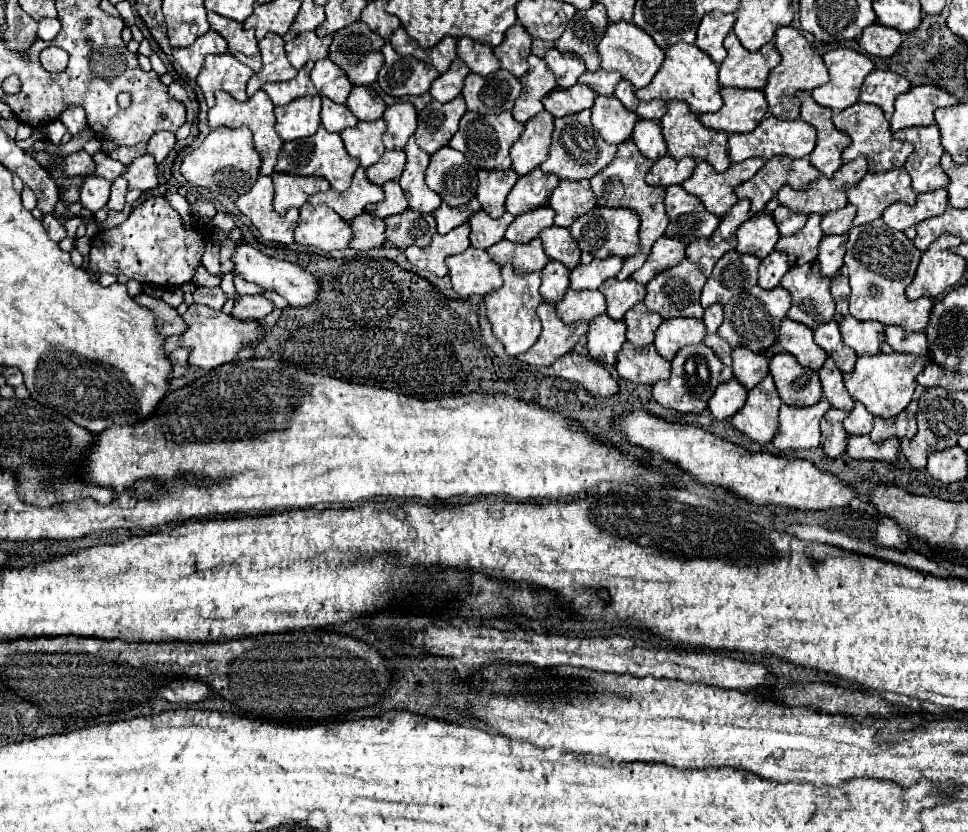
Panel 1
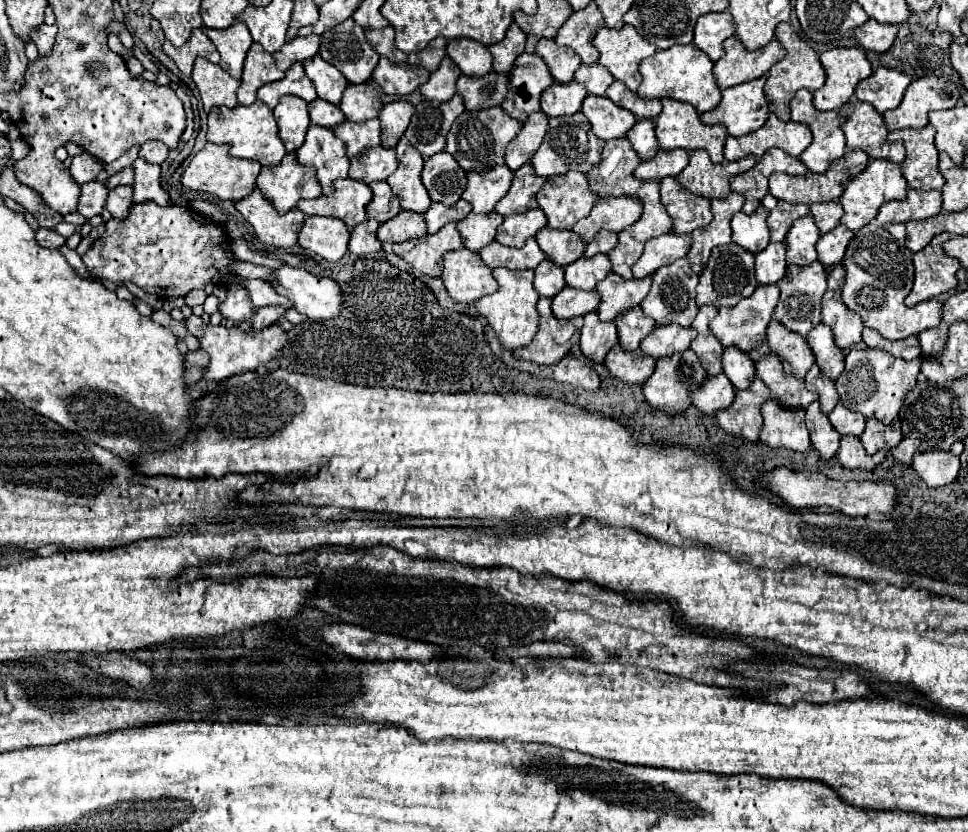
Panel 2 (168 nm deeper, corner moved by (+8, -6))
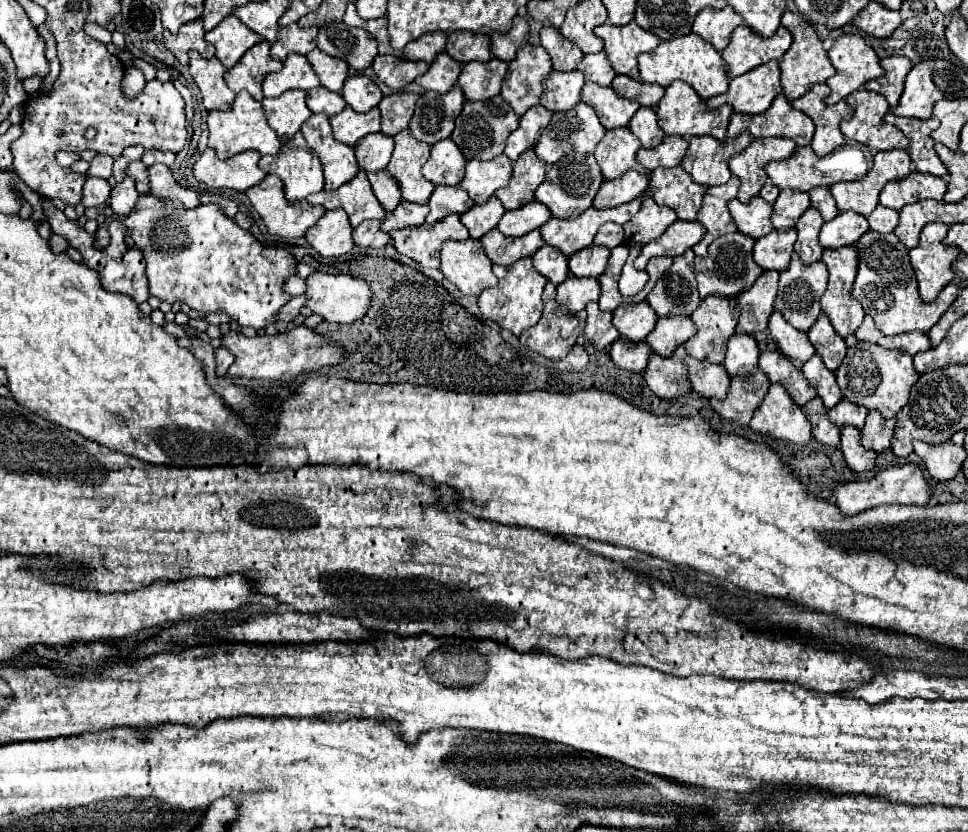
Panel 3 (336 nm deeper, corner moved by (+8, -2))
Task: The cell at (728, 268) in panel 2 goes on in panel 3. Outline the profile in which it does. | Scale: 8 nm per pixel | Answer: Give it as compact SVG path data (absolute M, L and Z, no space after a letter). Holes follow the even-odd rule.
M737 232L719 236L713 244L709 244L707 256L695 258L695 276L697 276L699 296L701 298L707 298L707 296L735 298L741 292L745 292L747 286L753 286L755 280L763 274L763 270L753 260L753 244L755 240Z

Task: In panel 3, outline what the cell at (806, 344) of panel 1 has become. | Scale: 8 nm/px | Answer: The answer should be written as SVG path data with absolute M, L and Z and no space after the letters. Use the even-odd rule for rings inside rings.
M777 310L769 318L769 332L777 342L781 354L785 354L795 368L801 368L815 354L815 348L807 340L807 334L787 324Z

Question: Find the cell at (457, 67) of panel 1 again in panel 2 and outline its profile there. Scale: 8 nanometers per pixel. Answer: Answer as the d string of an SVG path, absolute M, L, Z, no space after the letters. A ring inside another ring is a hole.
M445 56L441 66L429 76L429 80L423 86L419 86L419 92L427 100L445 102L445 100L449 100L457 92L455 82L457 82L459 76L461 76L461 70L455 66L455 62L451 62L451 58Z

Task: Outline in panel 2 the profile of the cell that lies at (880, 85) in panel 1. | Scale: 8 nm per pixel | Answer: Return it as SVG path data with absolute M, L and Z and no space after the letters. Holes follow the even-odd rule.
M879 66L869 78L859 82L855 96L861 102L873 104L879 112L885 112L901 104L903 92L909 84L911 84L911 78L905 72Z

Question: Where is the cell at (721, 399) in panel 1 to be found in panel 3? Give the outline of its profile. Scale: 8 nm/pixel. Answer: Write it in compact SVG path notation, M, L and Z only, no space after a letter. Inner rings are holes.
M687 356L687 366L689 366L689 382L699 396L719 398L719 400L727 396L731 378L725 372L723 364L701 362L701 360Z

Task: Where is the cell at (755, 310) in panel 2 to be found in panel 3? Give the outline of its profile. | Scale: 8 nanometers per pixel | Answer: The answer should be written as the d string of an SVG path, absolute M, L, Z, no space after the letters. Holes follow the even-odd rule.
M763 272L761 278L737 296L741 316L737 322L737 334L753 334L767 328L767 320L773 312L773 302L777 296L779 272Z

